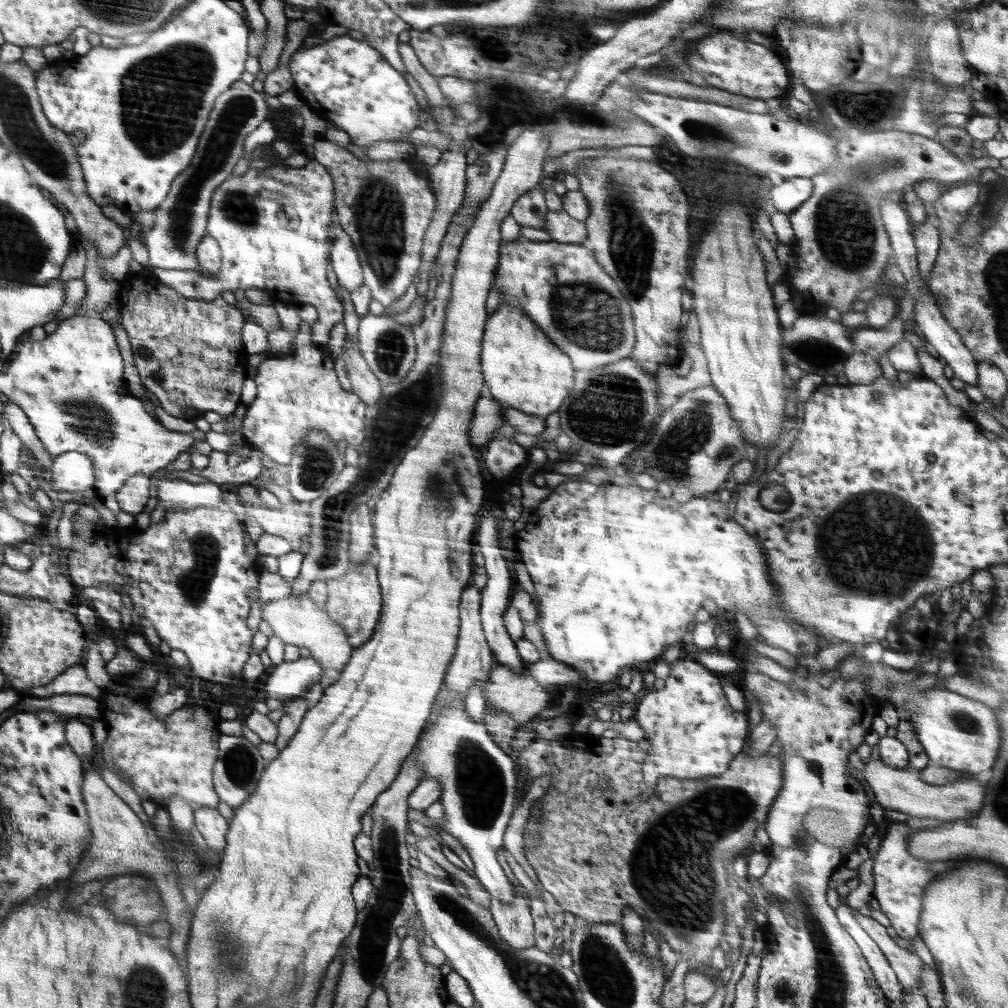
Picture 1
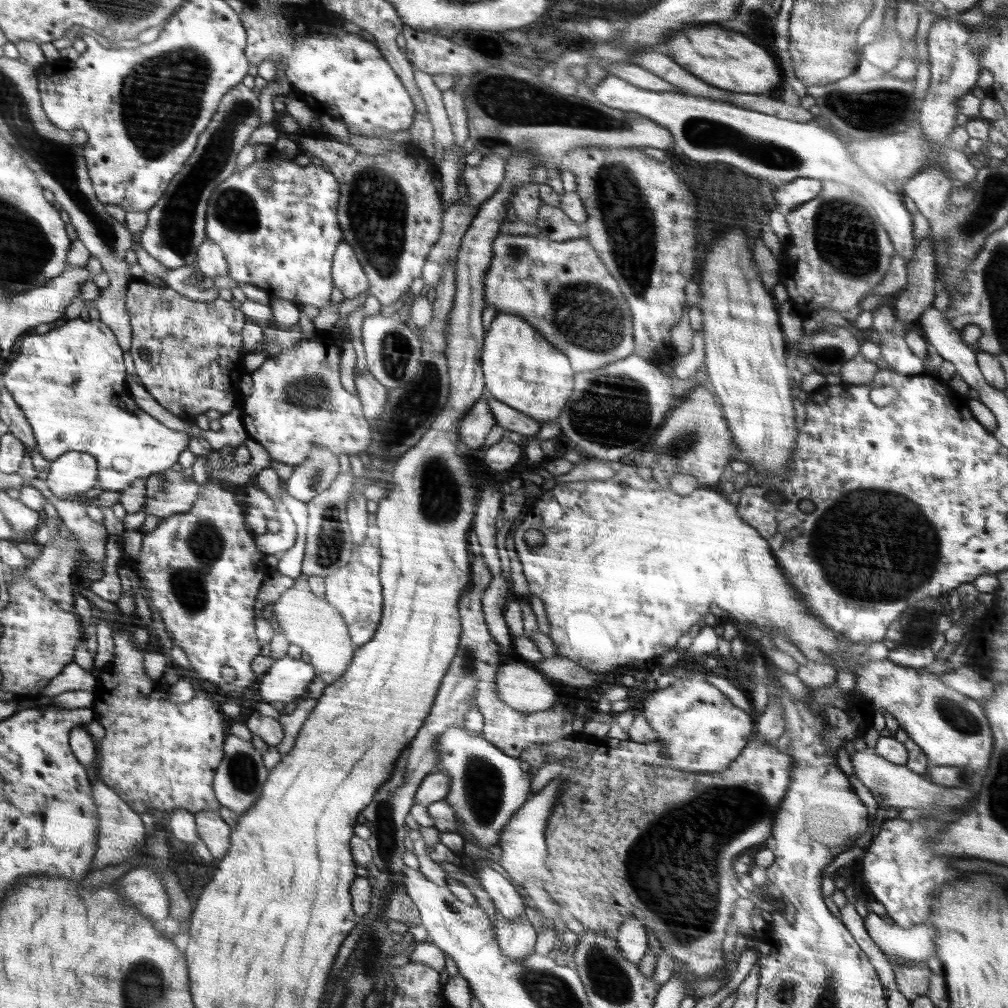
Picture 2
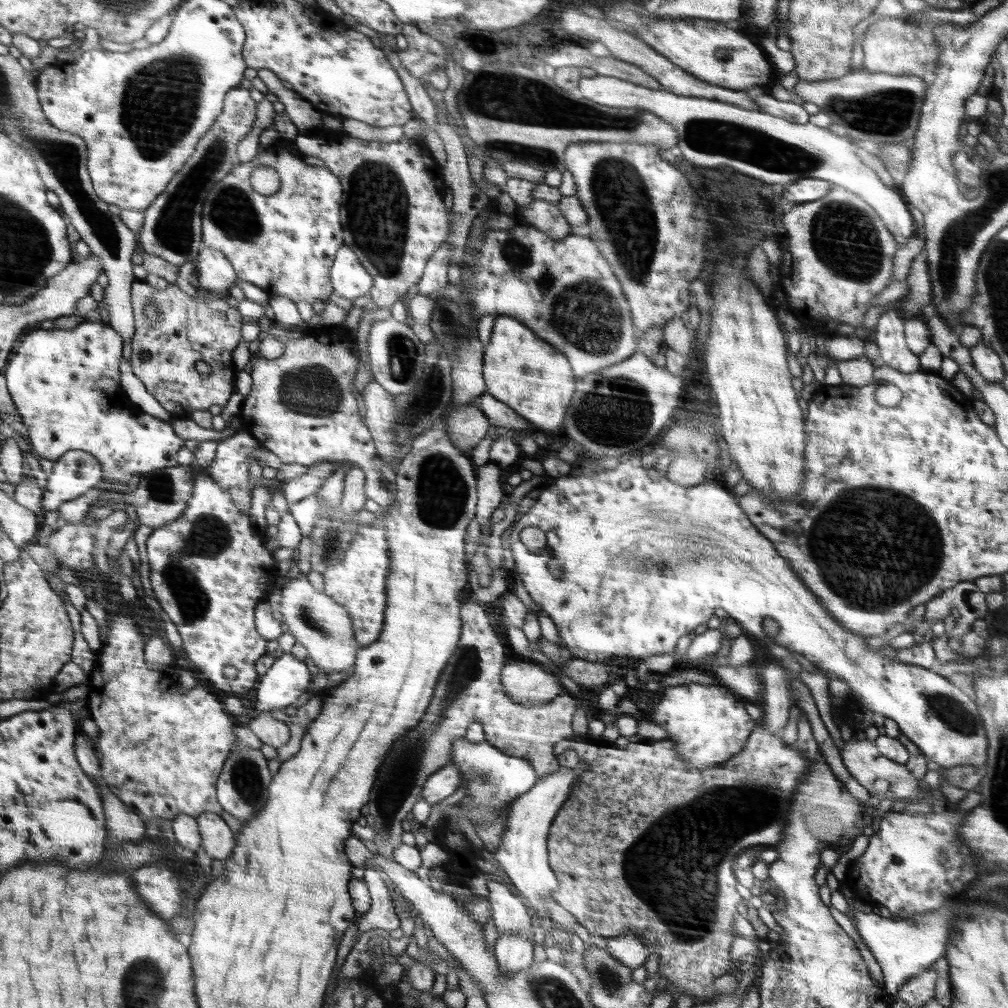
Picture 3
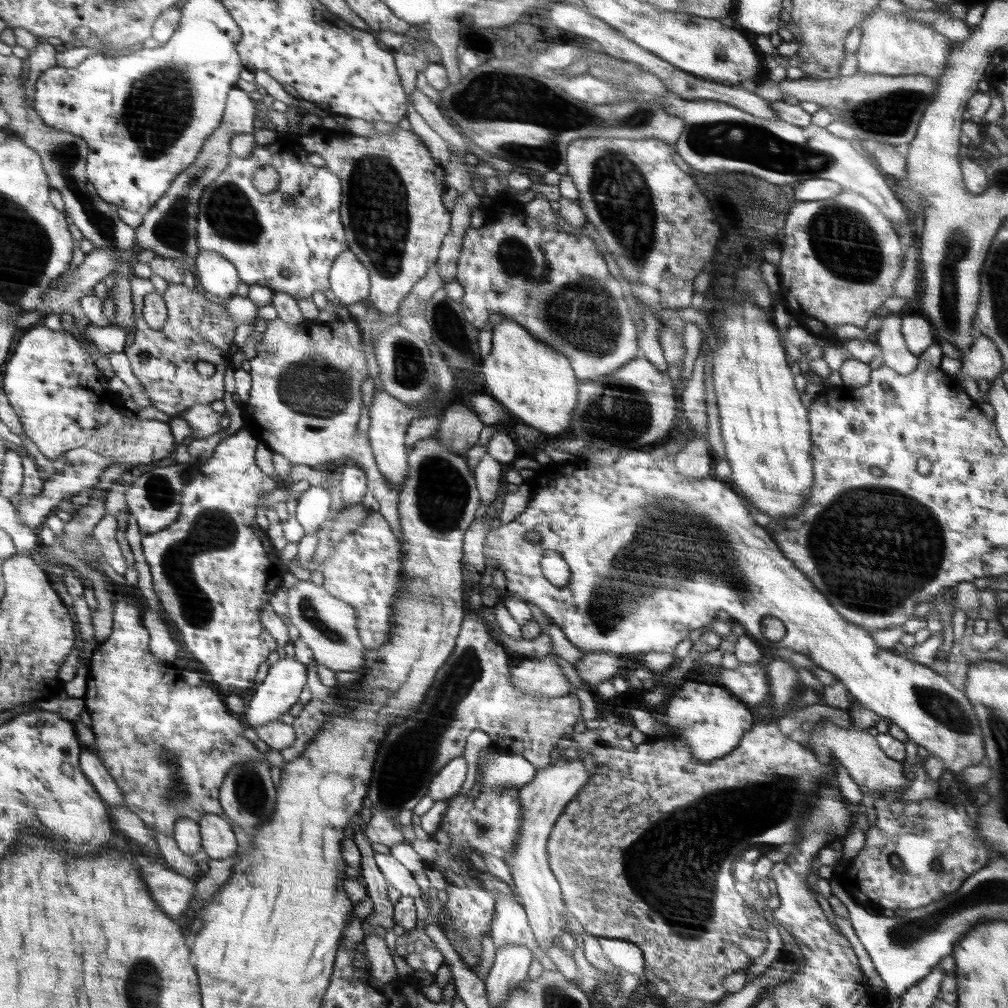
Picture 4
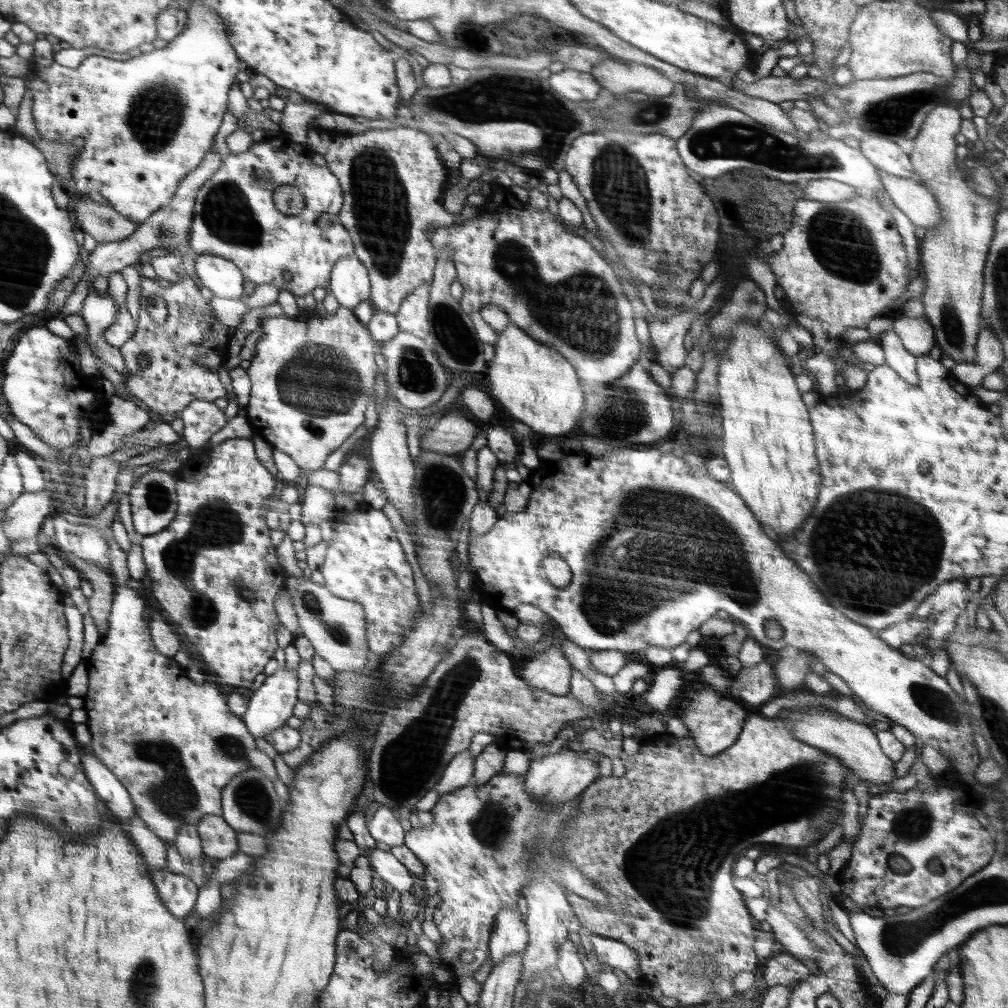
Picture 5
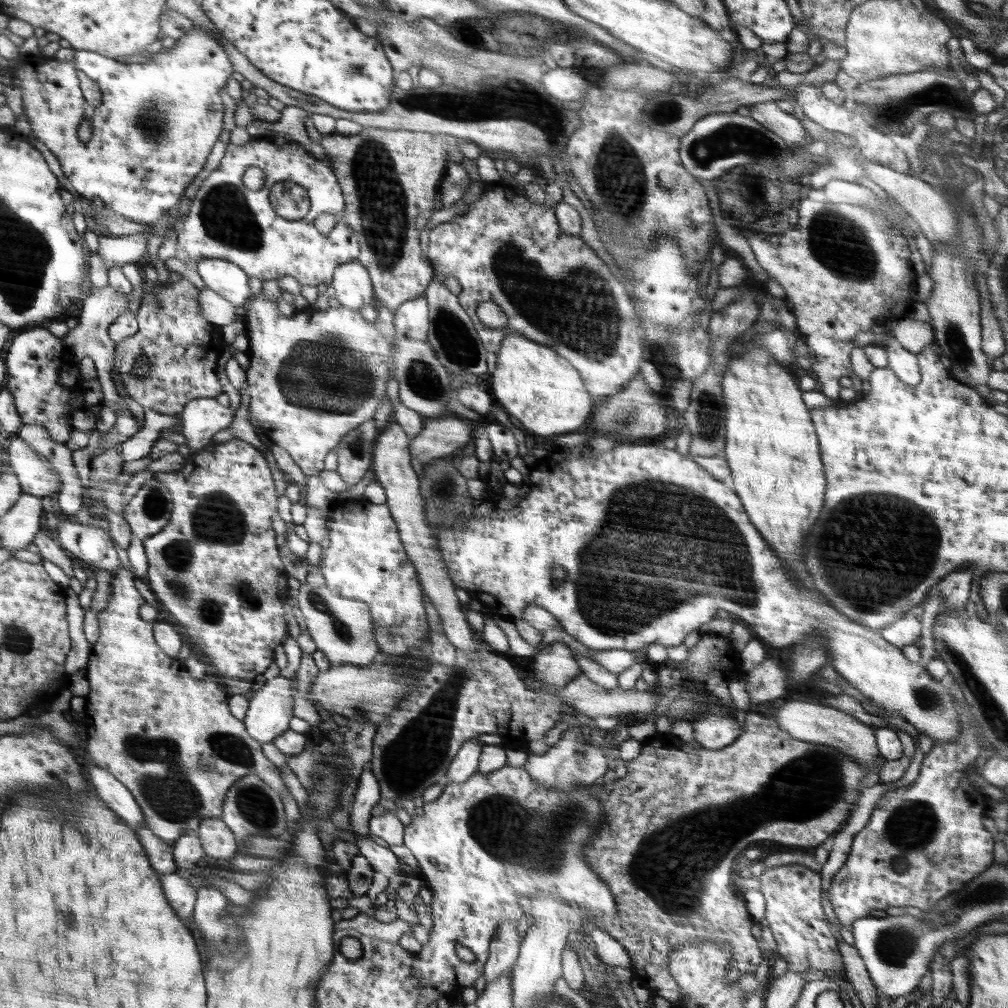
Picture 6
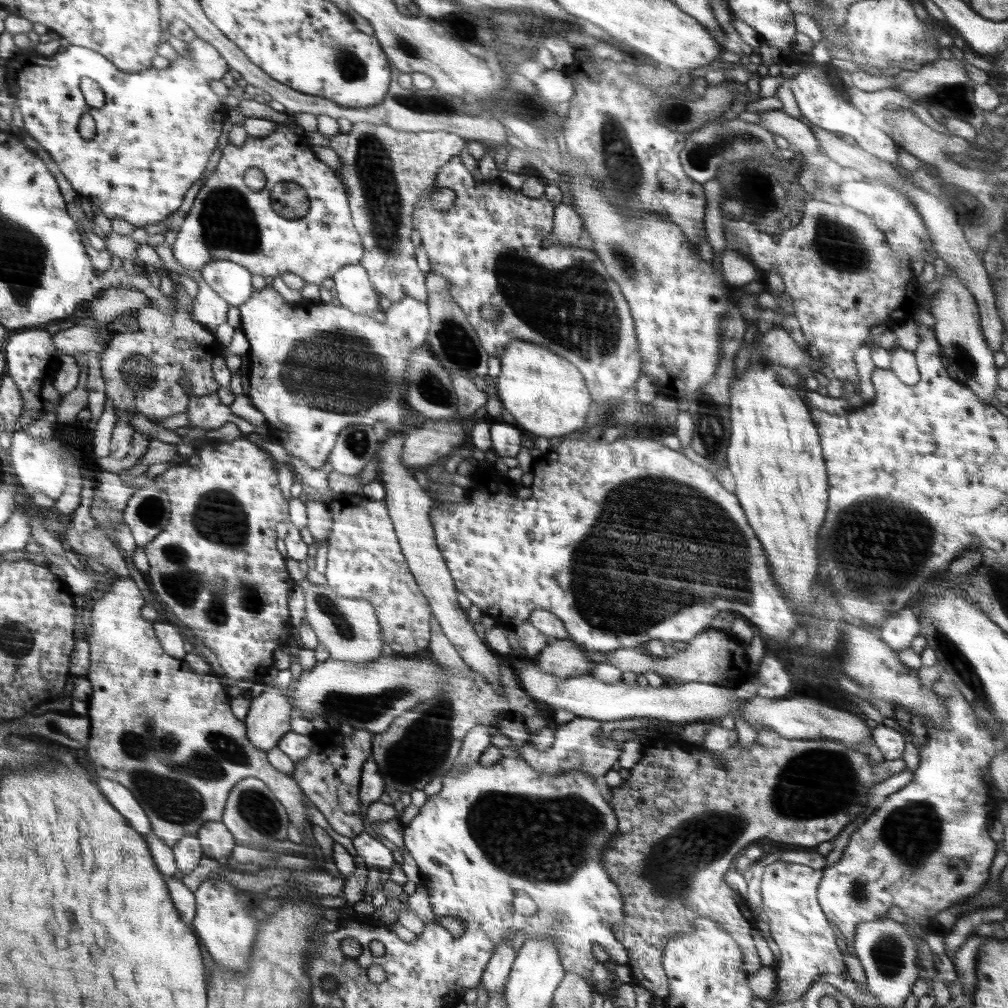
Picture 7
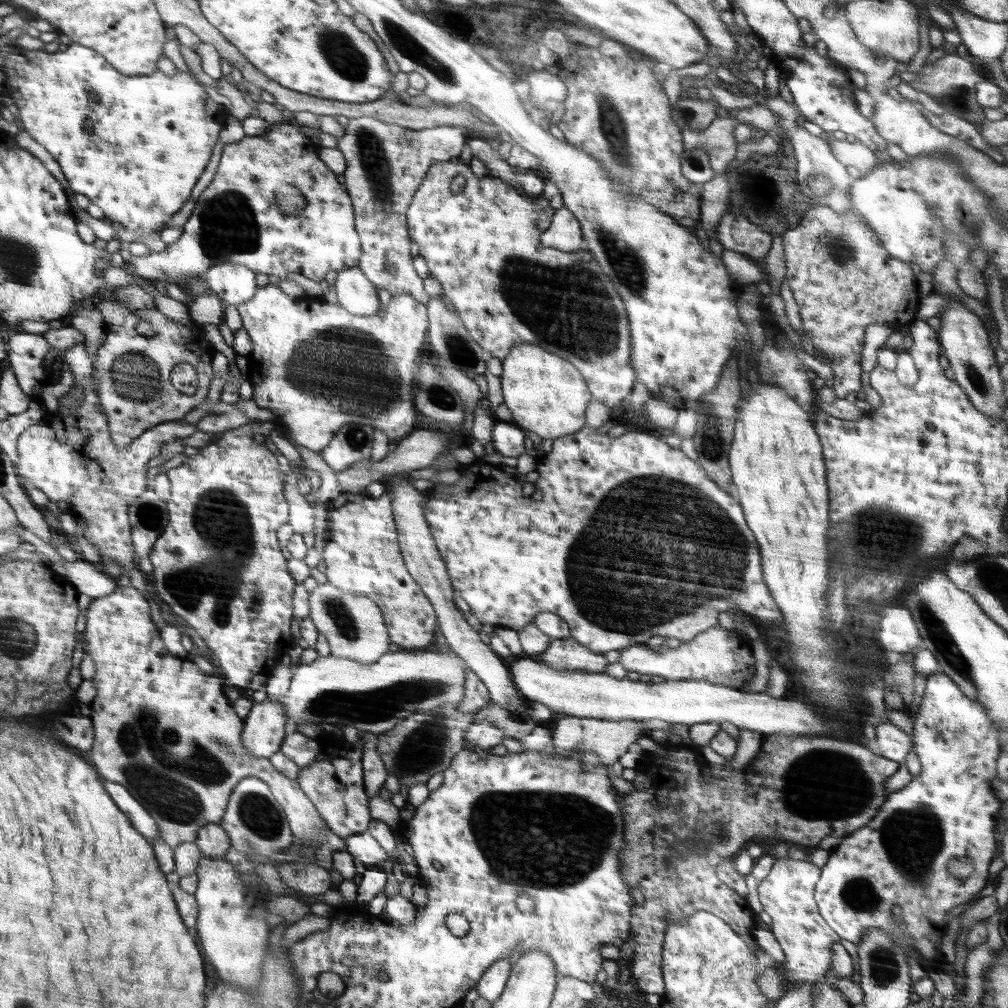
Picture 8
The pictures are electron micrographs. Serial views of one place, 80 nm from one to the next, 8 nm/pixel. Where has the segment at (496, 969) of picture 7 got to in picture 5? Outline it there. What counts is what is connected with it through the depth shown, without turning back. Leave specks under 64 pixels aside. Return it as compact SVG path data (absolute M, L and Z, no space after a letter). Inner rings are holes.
M504 908L499 914L490 938L492 969L512 953L522 953L528 946L529 934L519 910Z

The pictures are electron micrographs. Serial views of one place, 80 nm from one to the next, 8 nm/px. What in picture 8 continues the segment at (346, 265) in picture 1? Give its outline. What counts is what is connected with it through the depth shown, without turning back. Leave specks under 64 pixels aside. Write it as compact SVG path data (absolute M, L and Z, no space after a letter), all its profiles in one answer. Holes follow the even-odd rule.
M348 267L337 272L337 279L331 287L337 294L338 303L356 316L376 315L380 302L375 284L360 267Z

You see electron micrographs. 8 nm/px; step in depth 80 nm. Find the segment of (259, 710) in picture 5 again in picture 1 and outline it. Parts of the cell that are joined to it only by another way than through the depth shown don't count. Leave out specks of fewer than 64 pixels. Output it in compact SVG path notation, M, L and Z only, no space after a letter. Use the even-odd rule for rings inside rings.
M300 658L292 663L272 666L264 677L269 698L303 698L308 686L319 682L324 668L314 658Z

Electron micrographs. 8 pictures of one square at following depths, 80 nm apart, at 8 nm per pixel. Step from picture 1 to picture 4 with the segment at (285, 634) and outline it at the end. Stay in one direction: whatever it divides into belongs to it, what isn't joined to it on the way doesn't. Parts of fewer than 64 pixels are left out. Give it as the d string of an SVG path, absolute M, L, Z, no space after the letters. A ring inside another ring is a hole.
M310 580L290 581L286 590L288 622L294 624L299 638L312 650L314 663L325 664L330 670L340 672L360 670L367 650L358 636L355 608L332 596L323 585L316 585Z

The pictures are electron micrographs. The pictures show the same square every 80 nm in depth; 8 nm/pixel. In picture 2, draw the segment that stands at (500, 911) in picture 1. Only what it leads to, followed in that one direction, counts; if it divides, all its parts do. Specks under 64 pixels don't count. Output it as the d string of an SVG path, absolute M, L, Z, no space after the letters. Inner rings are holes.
M496 914L496 928L497 940L509 959L522 962L534 951L537 933L526 915L518 920L506 920Z

